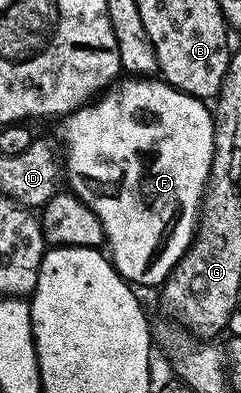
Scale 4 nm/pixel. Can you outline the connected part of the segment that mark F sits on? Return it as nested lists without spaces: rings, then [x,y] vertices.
[[[123,77],[90,105],[71,112],[62,123],[67,146],[65,183],[71,186],[70,194],[97,213],[105,229],[106,250],[119,275],[136,288],[158,288],[195,237],[215,148],[212,108],[158,78]]]

